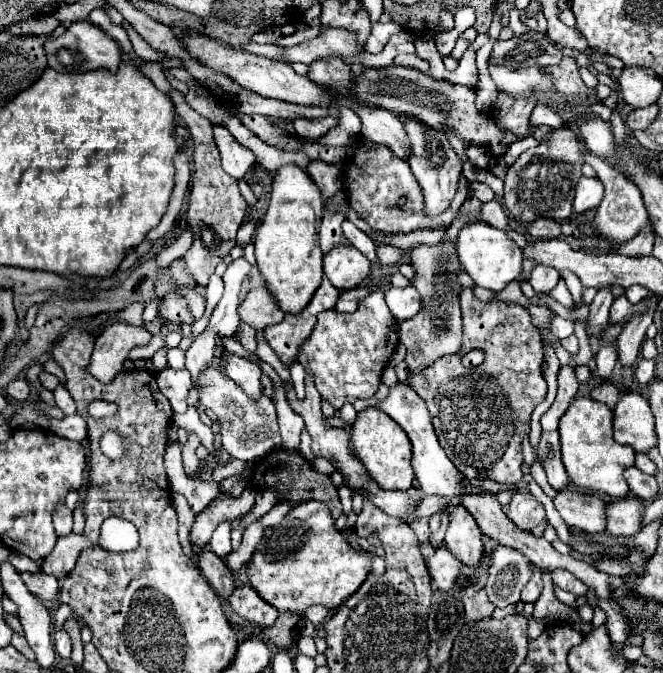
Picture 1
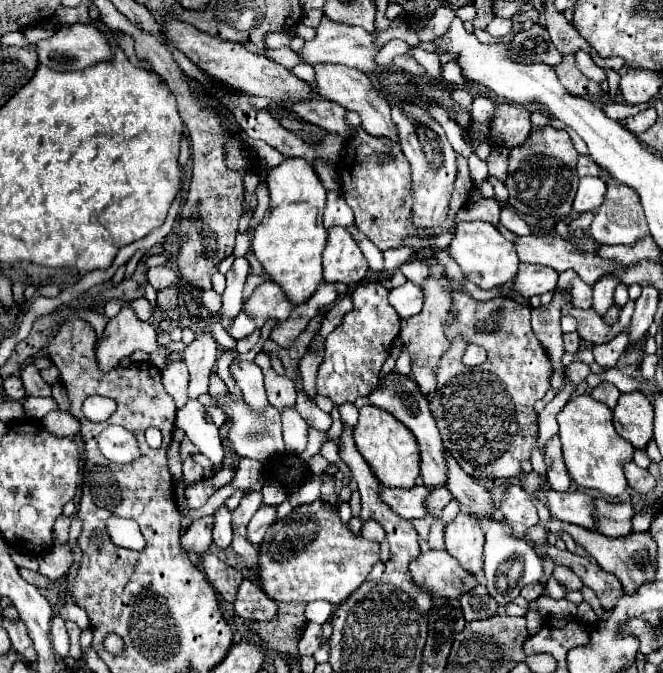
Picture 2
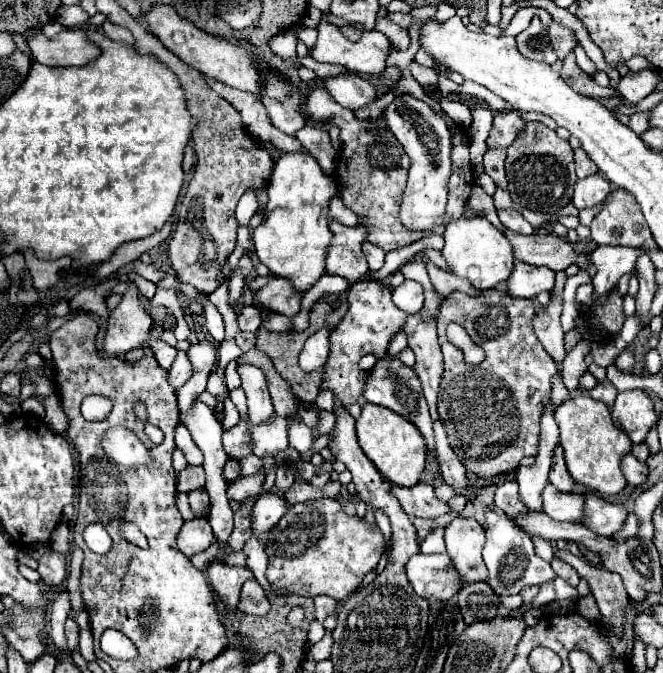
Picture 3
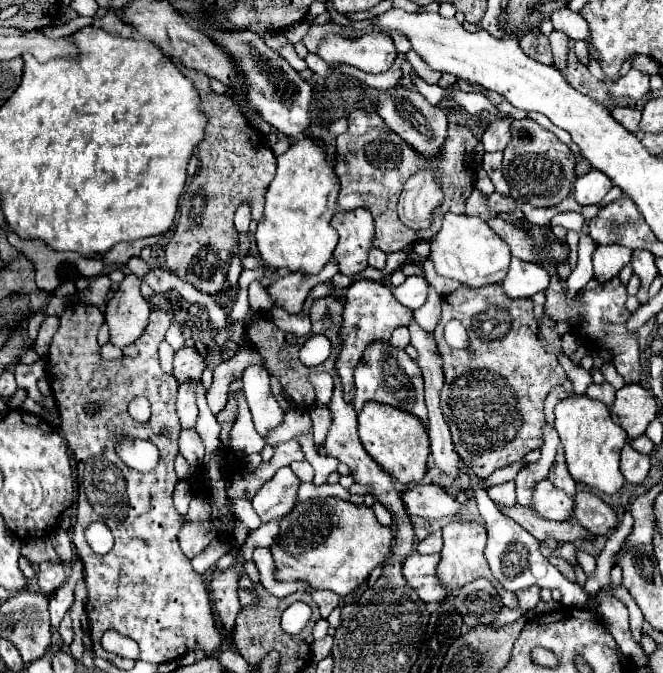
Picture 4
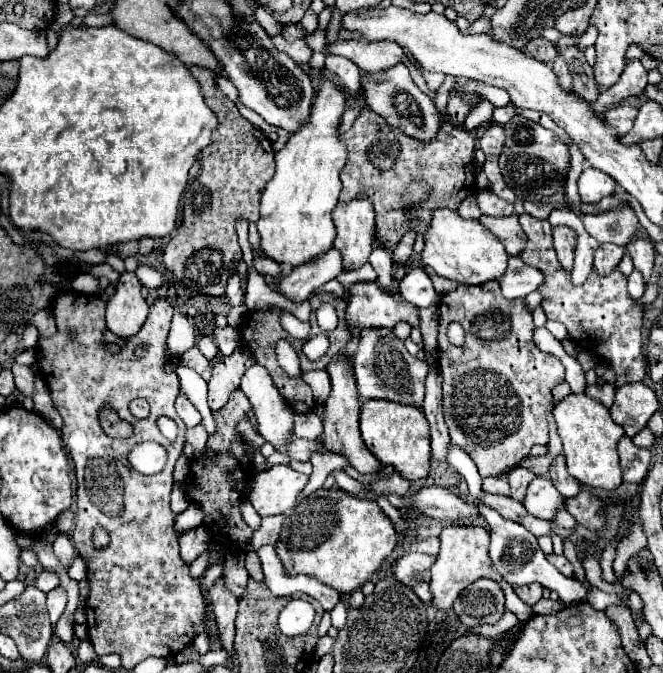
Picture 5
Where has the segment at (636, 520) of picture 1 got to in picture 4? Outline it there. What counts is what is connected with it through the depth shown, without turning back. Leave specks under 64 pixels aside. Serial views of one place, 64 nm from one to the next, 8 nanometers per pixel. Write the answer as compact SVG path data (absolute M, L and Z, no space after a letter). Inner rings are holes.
M584 490L576 494L574 520L586 530L590 530L592 534L602 536L602 534L608 534L608 530L618 524L618 514L596 494Z

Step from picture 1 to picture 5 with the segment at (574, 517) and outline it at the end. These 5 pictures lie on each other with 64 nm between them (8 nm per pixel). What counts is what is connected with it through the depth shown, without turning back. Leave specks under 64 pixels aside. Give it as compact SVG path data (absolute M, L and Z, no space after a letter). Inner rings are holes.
M538 476L528 486L528 494L524 500L524 508L542 518L542 520L554 520L556 512L566 506L566 498L554 488L548 476Z

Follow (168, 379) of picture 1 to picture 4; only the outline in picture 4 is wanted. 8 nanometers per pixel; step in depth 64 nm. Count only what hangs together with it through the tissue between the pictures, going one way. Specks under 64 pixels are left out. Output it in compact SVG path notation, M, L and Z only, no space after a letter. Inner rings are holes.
M180 348L174 356L174 368L172 368L172 376L182 384L190 378L200 378L204 372L204 362L198 356L198 352L194 348Z

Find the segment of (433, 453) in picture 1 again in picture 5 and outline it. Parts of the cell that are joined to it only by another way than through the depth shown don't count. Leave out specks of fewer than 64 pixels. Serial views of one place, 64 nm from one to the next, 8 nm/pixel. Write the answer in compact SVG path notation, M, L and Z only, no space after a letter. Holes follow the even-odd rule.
M392 330L362 332L358 354L354 356L354 378L362 400L370 400L370 398L390 400L390 402L422 408L426 374L428 374L428 364L422 358L410 356Z

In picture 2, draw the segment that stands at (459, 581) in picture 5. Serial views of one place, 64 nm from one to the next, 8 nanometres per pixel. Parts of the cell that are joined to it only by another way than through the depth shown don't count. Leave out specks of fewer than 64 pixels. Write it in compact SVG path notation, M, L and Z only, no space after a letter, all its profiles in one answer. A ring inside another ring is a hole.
M458 512L458 516L446 526L446 550L472 574L482 570L484 534L474 516Z

